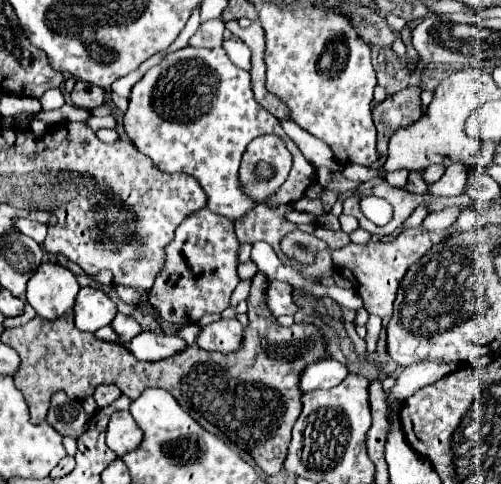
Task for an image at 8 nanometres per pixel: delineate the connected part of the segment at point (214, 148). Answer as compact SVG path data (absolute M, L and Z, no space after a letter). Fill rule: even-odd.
M186 46L182 50L168 54L158 66L150 68L144 74L144 78L132 88L128 100L130 100L130 106L122 118L122 126L124 126L126 134L130 136L132 144L144 156L148 156L158 170L164 170L166 174L182 172L182 174L194 176L200 182L202 190L206 192L206 198L208 198L206 206L216 214L222 214L230 220L238 220L248 208L252 208L252 200L248 200L238 188L238 166L240 166L240 158L242 158L246 146L254 138L264 136L264 134L280 136L284 140L286 148L294 156L294 166L288 174L288 180L282 184L276 198L270 202L272 204L292 204L292 202L300 200L304 196L304 192L308 190L308 186L312 184L312 178L314 178L312 164L308 164L308 160L302 156L298 146L284 134L278 118L272 116L262 106L258 106L258 102L254 100L254 94L252 94L250 74L240 70L238 66L234 66L222 46L212 48L212 50Z

